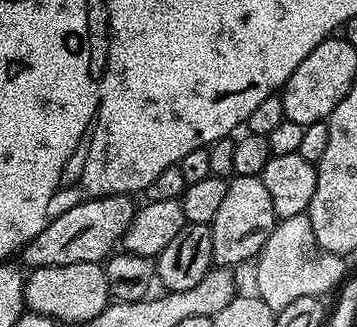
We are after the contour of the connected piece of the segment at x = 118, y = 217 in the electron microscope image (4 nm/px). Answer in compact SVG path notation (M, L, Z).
M112 194L102 198L92 198L75 208L67 208L63 216L51 220L35 240L31 240L21 251L19 258L29 265L54 266L55 264L104 263L110 254L118 249L126 228L131 224L135 213L134 199L127 194Z

